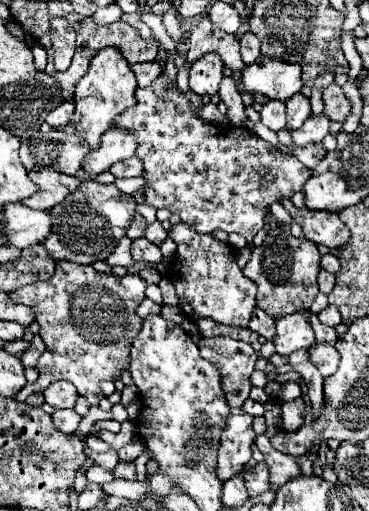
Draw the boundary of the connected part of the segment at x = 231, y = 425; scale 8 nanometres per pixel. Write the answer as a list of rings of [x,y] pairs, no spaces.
[[[232,408],[228,414],[222,444],[218,448],[218,476],[222,476],[222,480],[232,478],[252,458],[252,444],[256,438],[252,420],[254,416],[246,414],[242,408]]]

